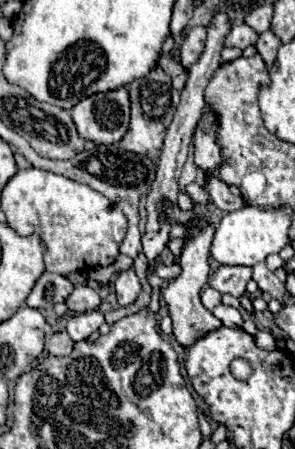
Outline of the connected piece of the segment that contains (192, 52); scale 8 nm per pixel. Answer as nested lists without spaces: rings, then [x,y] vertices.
[[[195,26],[183,40],[181,44],[181,60],[183,60],[183,66],[189,68],[191,64],[195,64],[195,60],[198,60],[201,52],[203,52],[203,44],[207,32],[203,26]]]

